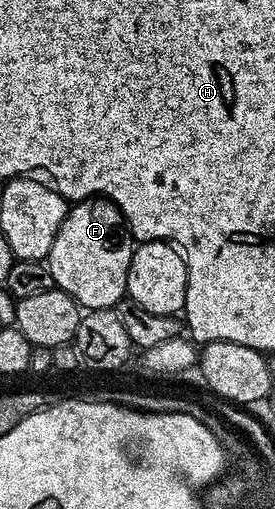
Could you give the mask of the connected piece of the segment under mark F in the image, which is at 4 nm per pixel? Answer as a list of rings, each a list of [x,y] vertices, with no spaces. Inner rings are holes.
[[[91,196],[67,209],[64,224],[56,232],[48,265],[55,287],[73,298],[86,310],[109,310],[127,297],[128,272],[134,255],[135,240],[126,227],[115,202]]]

